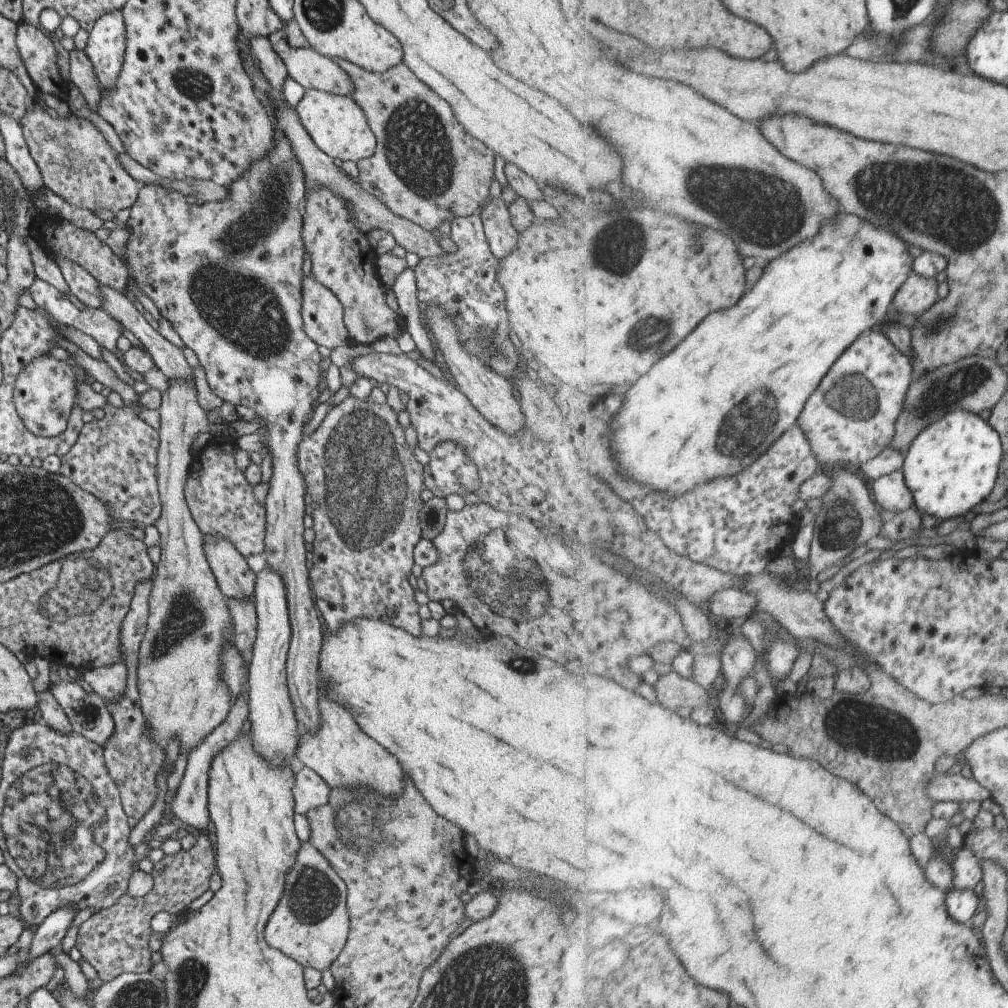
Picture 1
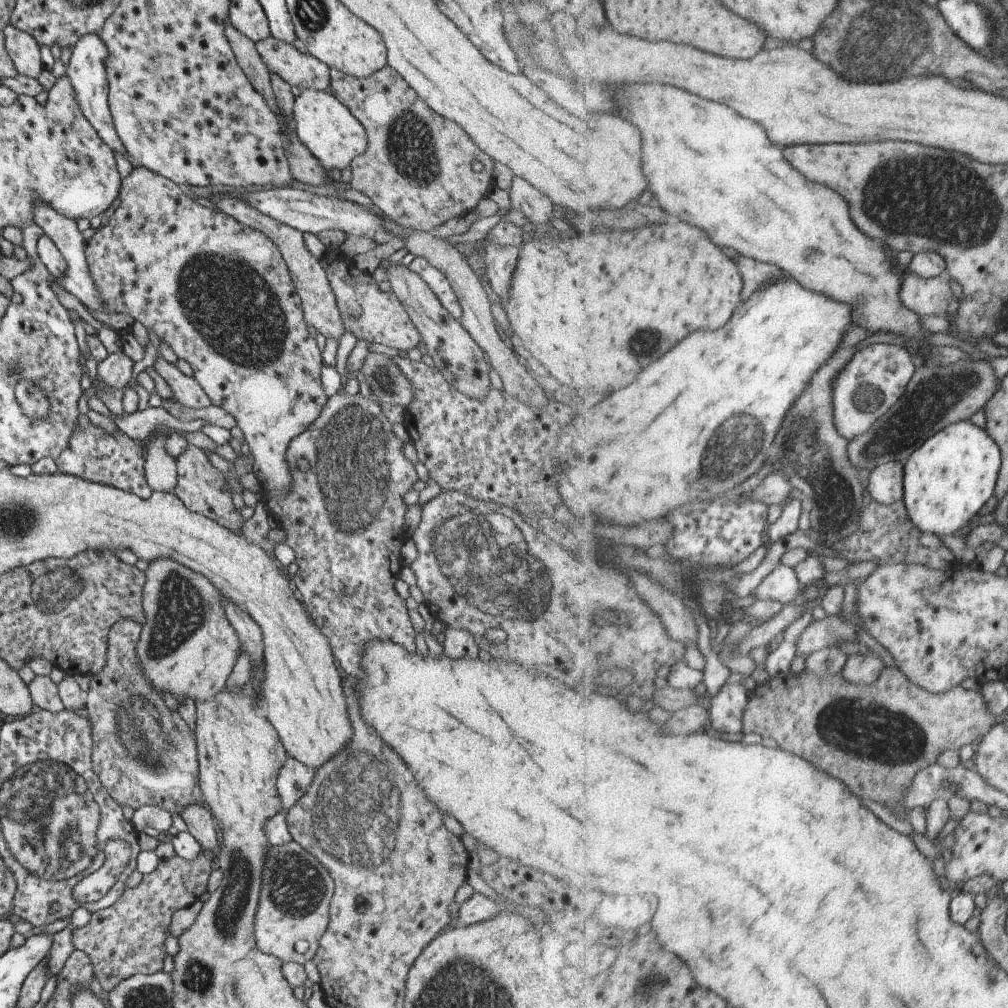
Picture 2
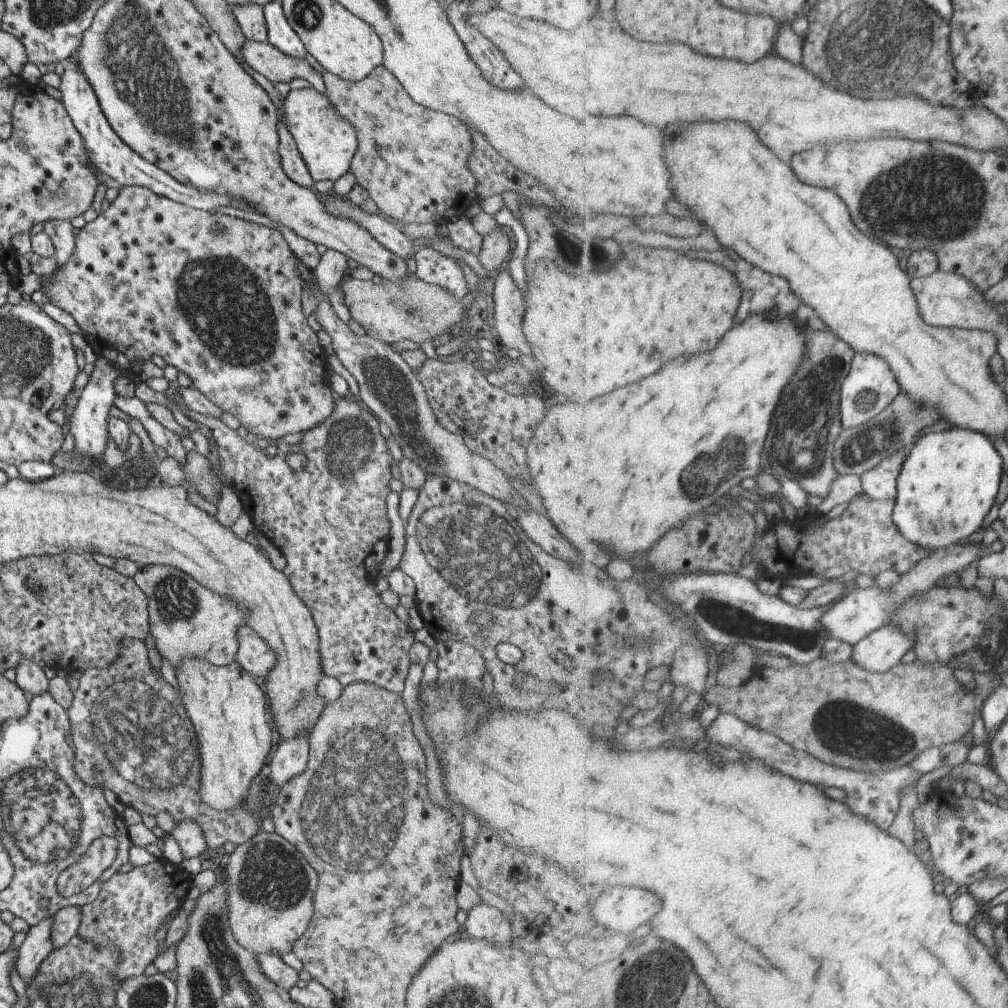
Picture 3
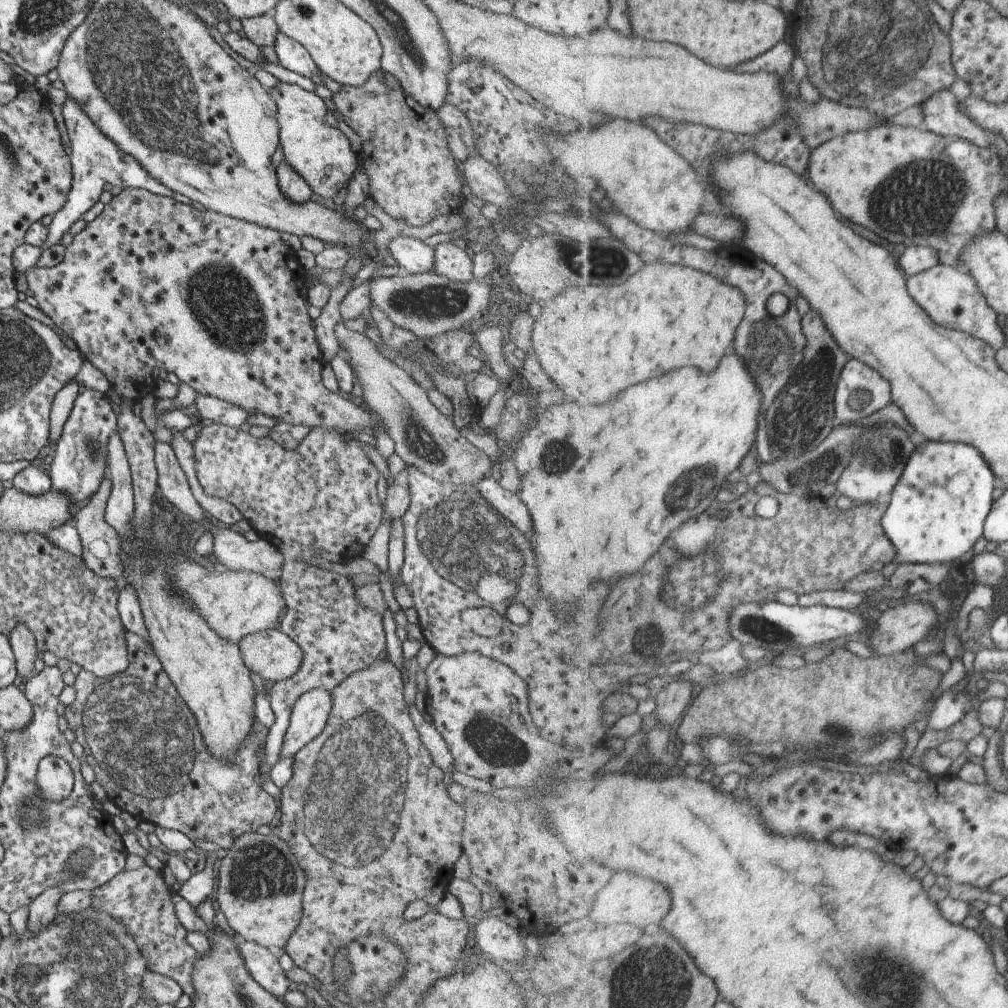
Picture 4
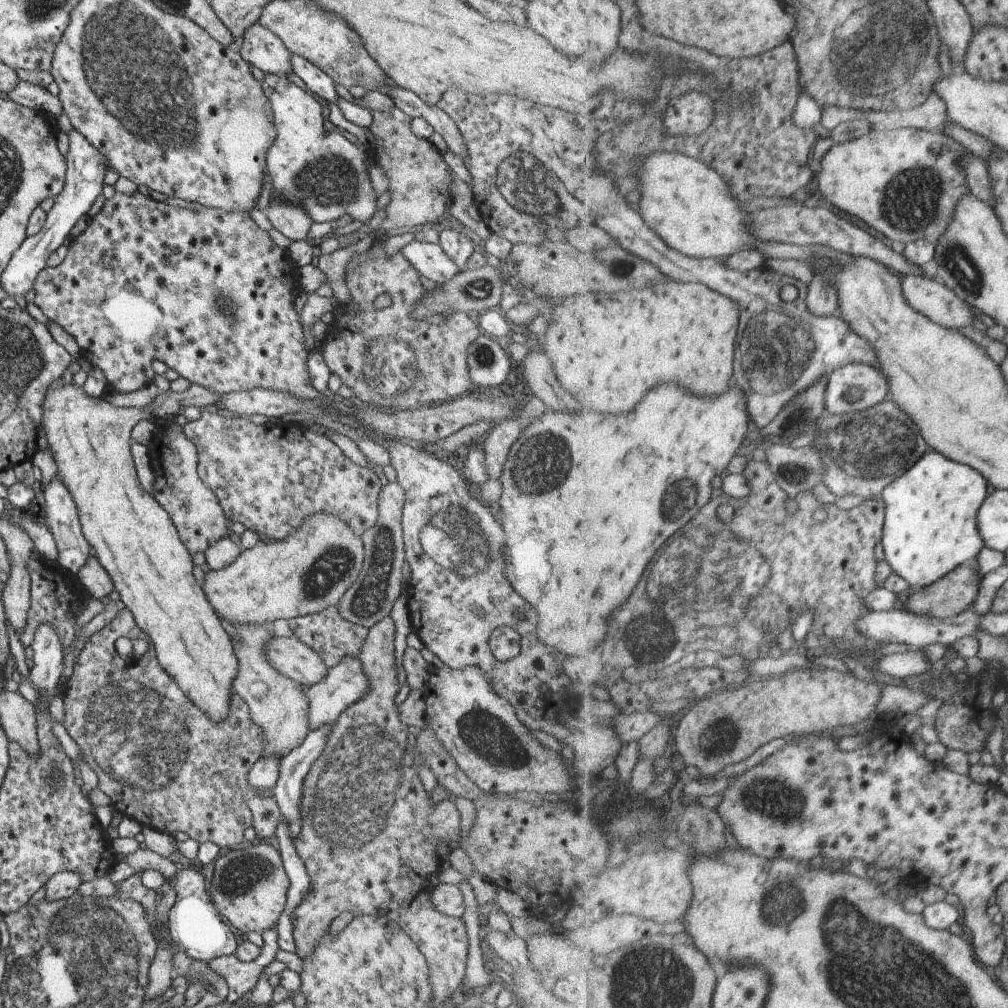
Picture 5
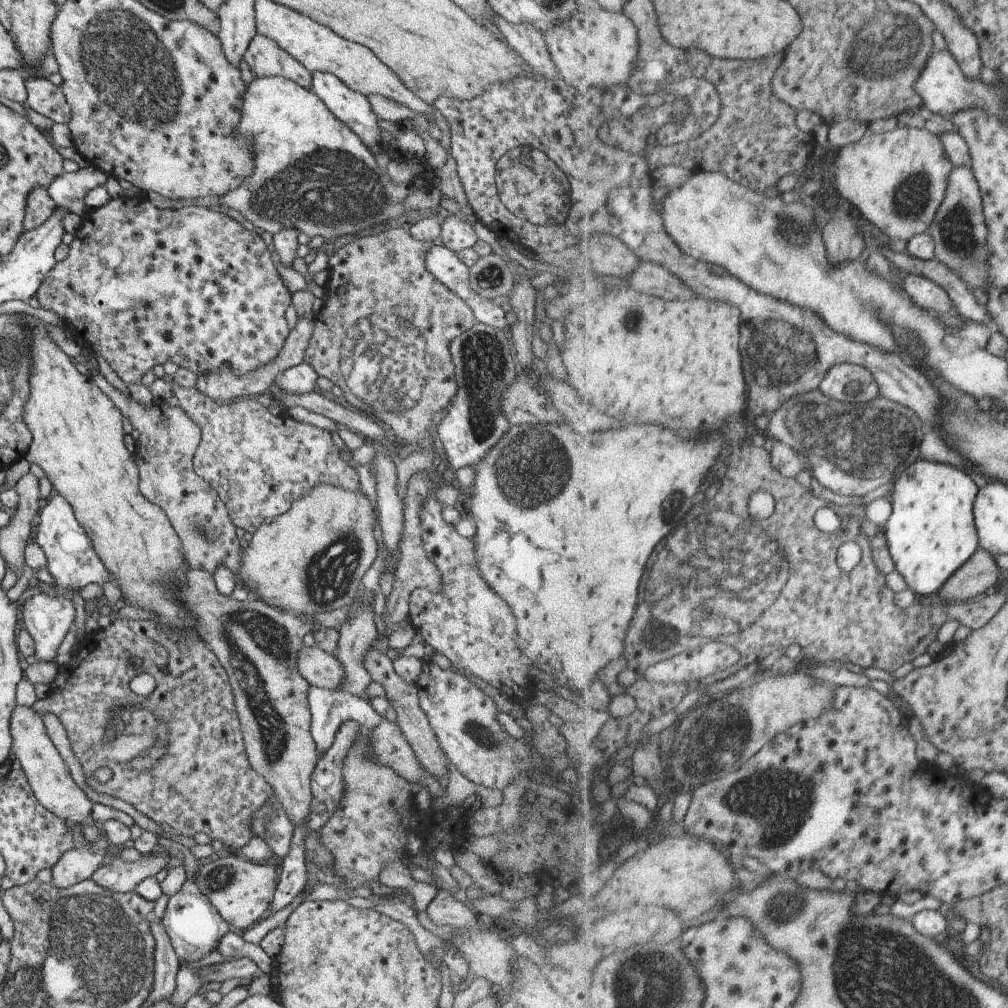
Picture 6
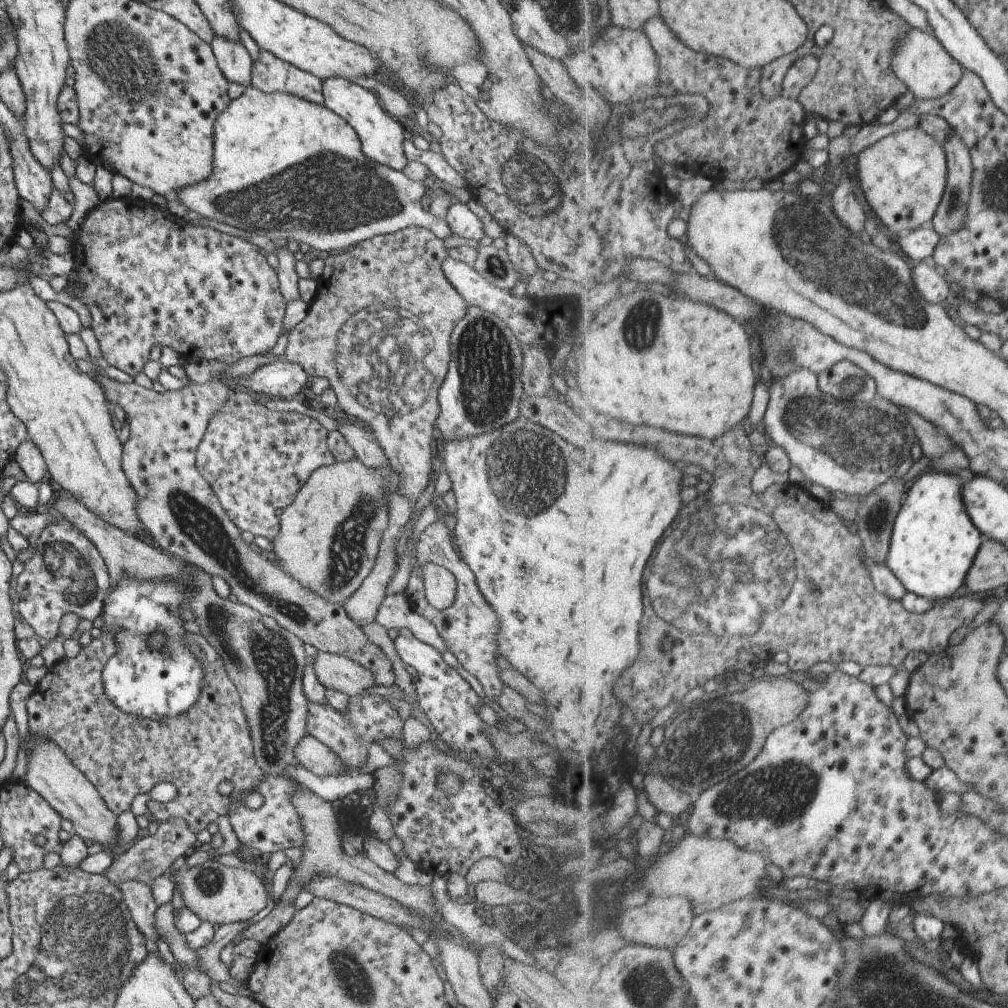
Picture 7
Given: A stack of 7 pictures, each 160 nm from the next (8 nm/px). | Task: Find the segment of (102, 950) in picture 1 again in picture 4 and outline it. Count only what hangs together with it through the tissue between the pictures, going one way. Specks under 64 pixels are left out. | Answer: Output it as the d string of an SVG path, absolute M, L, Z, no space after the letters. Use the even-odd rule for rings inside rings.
M141 865L135 870L123 869L113 878L92 890L87 909L109 915L124 927L124 932L132 938L140 955L146 962L146 968L159 973L176 982L183 994L191 1001L194 997L190 972L193 961L200 955L184 940L185 930L177 921L173 912L171 895L163 883L161 870L156 871L150 866Z

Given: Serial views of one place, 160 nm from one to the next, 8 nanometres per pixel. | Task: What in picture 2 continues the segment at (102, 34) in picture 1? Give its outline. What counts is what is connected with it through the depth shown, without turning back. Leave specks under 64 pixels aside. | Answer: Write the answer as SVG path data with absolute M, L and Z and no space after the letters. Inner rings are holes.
M95 33L85 35L81 37L80 40L77 40L77 43L72 46L71 58L69 59L67 68L65 68L64 75L65 78L69 80L69 86L71 87L71 90L73 90L73 100L77 102L77 108L81 110L81 116L89 122L89 126L91 126L91 128L95 131L95 134L99 136L99 140L101 140L101 142L109 148L109 152L116 152L128 156L114 130L112 119L109 114L107 104L108 84L106 80L105 66L103 66L106 62L107 48L105 48L105 44L103 44L101 40L97 40L97 38L99 38L99 36Z

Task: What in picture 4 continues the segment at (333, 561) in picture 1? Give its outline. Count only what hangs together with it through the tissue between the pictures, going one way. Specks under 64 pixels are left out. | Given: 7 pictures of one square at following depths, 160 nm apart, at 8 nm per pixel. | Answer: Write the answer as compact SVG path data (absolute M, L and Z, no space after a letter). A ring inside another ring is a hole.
M209 422L197 426L197 436L191 443L196 479L204 494L223 498L233 504L258 536L269 541L281 553L278 586L287 612L281 618L279 628L302 650L298 669L289 678L275 681L267 696L274 721L267 731L263 746L265 764L259 768L256 775L257 780L260 779L260 786L263 781L262 773L267 772L270 766L278 761L288 718L297 697L319 687L330 691L350 674L388 658L381 615L364 607L356 599L351 583L343 575L310 564L310 557L321 558L321 550L338 554L345 562L361 556L363 548L381 521L381 508L377 498L379 473L365 455L363 443L342 435L350 432L351 430L345 432L334 428L315 427L298 444L299 447L291 451L281 448L267 436L254 438L238 428Z

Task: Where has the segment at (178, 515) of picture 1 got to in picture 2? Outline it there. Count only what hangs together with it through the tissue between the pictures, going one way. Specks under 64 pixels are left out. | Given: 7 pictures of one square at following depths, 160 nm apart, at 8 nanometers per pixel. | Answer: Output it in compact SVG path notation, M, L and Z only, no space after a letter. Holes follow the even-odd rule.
M159 427L153 429L152 432L153 434L148 436L149 442L147 443L143 462L143 476L151 491L171 493L171 490L177 484L177 480L175 480L175 458L167 454L167 450L165 450L166 436L159 432ZM153 560L148 564L144 574L145 585L144 590L141 590L141 602L145 622L134 650L143 676L159 694L169 692L175 699L190 698L193 702L211 700L217 694L217 690L221 692L221 688L226 686L227 678L240 652L236 636L227 624L219 594L210 587L203 576L191 572L189 568L173 560Z

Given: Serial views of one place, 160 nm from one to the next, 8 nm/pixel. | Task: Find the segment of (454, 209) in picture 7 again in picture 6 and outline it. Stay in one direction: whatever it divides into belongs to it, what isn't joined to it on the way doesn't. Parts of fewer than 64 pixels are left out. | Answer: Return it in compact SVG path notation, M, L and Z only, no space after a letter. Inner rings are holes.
M444 214L440 220L439 233L442 244L454 253L471 248L476 241L472 225L453 214Z

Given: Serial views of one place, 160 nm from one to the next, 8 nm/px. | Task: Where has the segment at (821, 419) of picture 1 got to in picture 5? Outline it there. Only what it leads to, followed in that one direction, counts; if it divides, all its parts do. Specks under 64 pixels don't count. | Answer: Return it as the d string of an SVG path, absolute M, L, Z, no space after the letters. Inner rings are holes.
M851 363L832 372L825 396L827 414L856 415L887 400L887 380L870 364Z

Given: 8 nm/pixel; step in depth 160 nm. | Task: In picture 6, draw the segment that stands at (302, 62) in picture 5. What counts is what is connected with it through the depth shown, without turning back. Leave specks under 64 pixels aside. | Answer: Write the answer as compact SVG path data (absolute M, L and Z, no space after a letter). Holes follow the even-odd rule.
M313 71L310 73L310 90L328 108L328 111L339 121L342 122L360 141L372 151L387 151L390 149L379 137L379 127L375 123L379 119L369 108L366 96L349 90L336 76L331 73Z

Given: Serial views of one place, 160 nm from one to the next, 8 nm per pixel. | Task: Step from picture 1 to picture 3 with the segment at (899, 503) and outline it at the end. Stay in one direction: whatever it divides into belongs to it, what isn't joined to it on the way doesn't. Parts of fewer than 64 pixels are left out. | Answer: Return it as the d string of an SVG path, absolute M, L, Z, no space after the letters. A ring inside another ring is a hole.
M896 451L895 456L886 458L875 468L864 472L861 475L861 494L870 499L895 499L906 455L907 452Z

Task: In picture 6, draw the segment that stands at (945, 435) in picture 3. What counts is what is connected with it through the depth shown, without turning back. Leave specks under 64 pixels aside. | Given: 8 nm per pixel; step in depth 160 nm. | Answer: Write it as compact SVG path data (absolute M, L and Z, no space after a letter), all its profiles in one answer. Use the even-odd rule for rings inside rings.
M921 458L909 465L893 484L890 491L892 512L883 525L884 533L896 570L917 594L939 592L981 547L974 512L979 494L980 488L975 480L957 465Z

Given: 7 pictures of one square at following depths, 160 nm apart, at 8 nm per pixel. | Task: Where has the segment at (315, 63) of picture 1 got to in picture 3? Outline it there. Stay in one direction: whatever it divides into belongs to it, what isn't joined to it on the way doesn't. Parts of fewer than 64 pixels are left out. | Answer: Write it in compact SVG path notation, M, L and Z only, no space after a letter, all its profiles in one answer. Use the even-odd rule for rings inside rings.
M245 41L242 46L244 62L273 82L289 82L301 78L309 82L320 95L324 95L324 84L320 72L312 68L304 58L293 58L283 54L268 42Z

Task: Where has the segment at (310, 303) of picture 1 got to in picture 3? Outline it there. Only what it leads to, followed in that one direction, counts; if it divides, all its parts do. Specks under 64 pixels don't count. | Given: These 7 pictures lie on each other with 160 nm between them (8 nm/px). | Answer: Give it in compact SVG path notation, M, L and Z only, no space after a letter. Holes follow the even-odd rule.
M297 258L295 260L295 268L302 280L302 286L309 284L311 294L317 299L317 306L313 311L315 320L329 335L333 352L339 362L358 384L358 400L363 402L365 408L375 415L379 422L384 422L389 427L391 436L402 451L402 456L415 461L429 476L439 475L468 484L485 495L511 504L516 498L516 490L512 488L509 478L486 458L475 454L474 451L471 452L458 434L447 432L437 424L421 384L401 359L401 355L393 352L389 345L370 336L356 335L335 315L327 299L328 295L324 295L318 287L314 272L301 260Z

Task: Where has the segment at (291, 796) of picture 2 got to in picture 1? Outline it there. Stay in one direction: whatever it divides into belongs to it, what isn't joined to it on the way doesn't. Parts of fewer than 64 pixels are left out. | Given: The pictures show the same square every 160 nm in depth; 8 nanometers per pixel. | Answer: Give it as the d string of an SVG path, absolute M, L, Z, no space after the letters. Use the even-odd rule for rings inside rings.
M307 767L301 768L292 780L291 796L294 813L305 815L307 810L320 808L327 804L330 788L319 776Z

